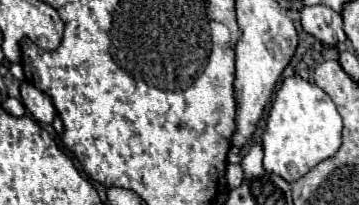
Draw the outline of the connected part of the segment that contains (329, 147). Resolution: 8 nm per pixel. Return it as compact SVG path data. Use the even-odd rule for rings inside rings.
M298 75L284 79L276 93L276 101L270 109L266 129L262 133L264 169L280 175L288 183L298 181L312 167L326 157L332 157L342 145L342 117L336 111L334 101L316 83L310 83Z

